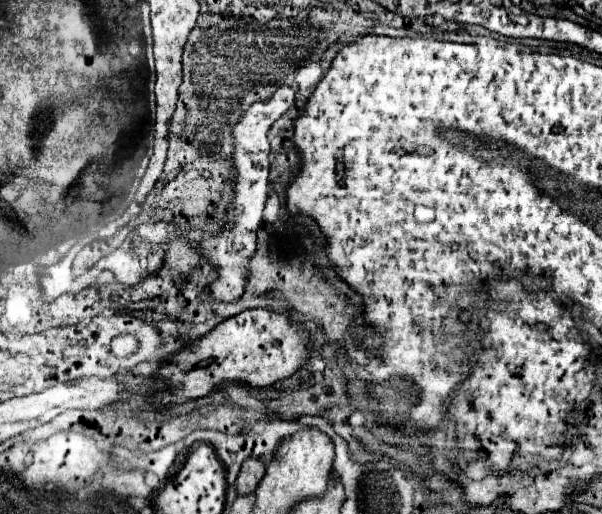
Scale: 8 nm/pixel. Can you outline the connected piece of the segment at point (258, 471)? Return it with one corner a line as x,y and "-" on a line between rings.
250,456
242,462
242,470
238,474
238,480
236,480
236,488
238,488
238,494
250,494
256,490
258,482
262,480
264,476
264,462
258,460
256,456

